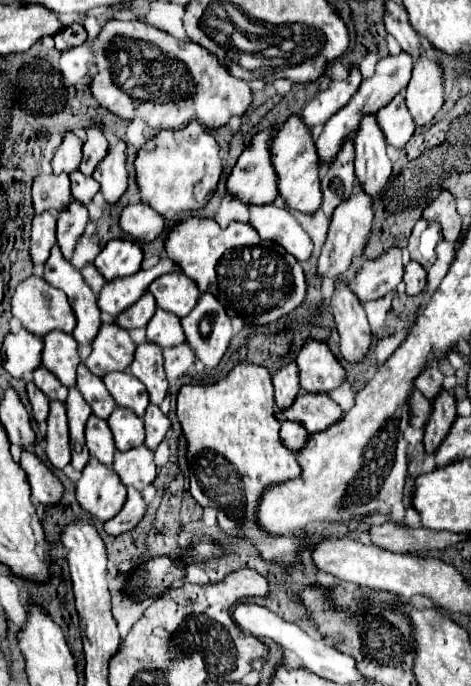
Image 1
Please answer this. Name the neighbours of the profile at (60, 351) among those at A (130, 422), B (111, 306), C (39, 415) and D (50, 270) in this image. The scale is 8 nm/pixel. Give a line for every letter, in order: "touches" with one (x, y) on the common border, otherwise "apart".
A: apart
B: apart
C: apart
D: touches (75, 339)

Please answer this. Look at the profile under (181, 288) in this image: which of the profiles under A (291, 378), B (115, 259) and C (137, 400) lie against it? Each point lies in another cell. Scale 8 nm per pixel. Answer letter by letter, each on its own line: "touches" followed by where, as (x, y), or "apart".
A: apart
B: apart
C: apart

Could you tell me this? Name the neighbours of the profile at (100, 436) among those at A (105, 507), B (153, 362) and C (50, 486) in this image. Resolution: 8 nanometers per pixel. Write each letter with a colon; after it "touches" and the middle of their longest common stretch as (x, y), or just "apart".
A: touches (100, 461)
B: apart
C: apart

